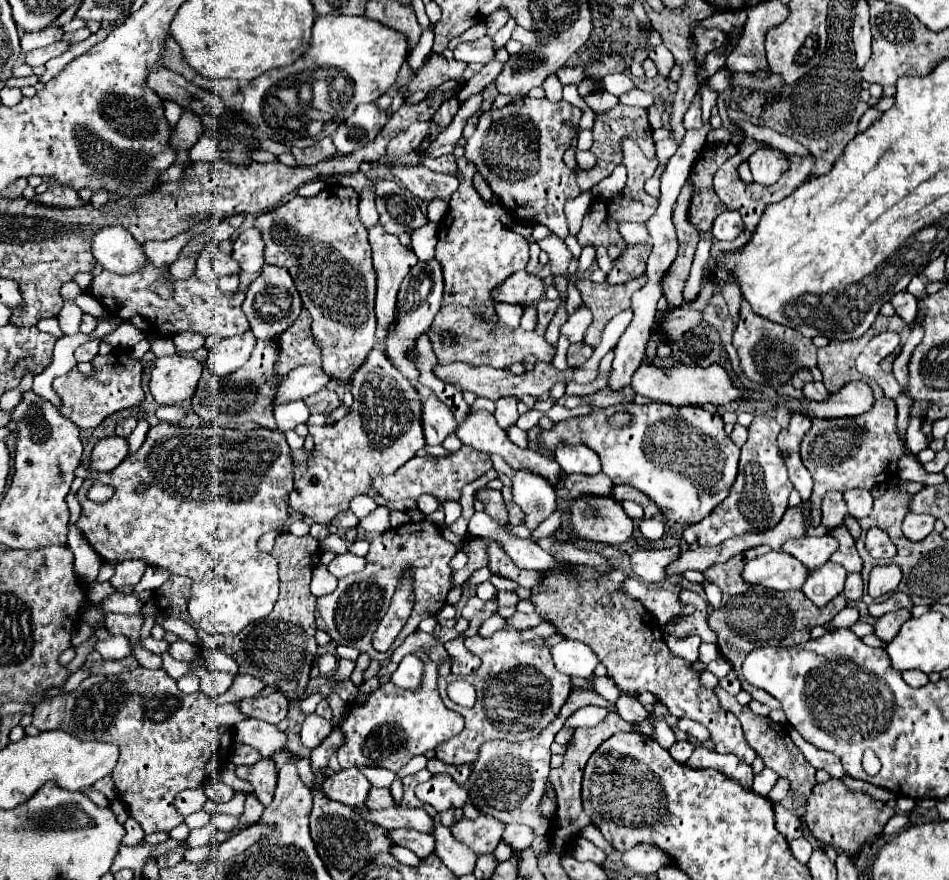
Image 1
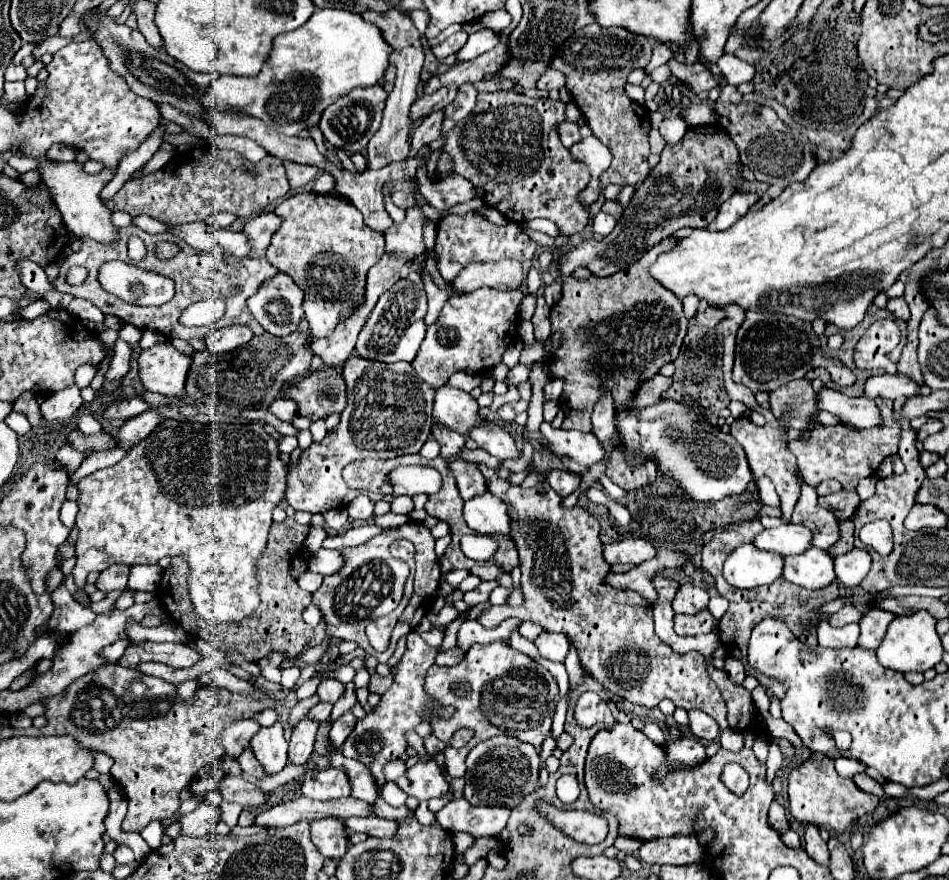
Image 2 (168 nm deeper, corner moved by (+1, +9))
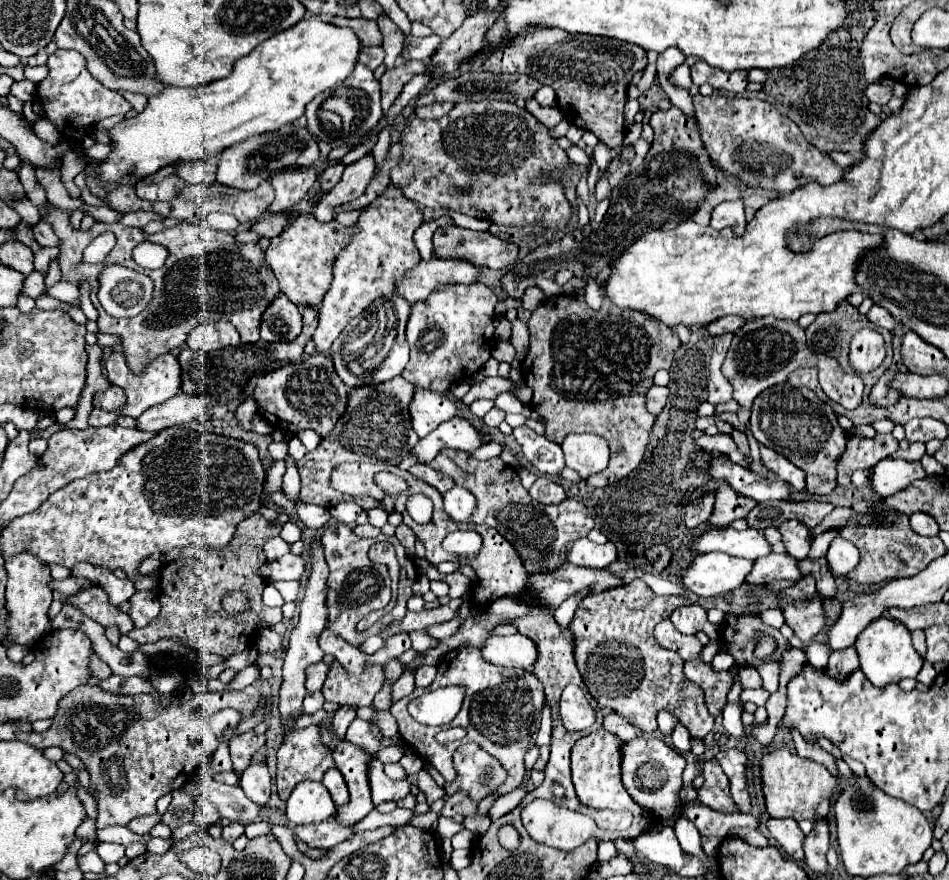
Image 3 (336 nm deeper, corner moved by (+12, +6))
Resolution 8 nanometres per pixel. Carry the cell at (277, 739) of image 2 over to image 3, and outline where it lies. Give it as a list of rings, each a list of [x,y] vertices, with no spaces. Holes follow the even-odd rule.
[[[251,762],[243,772],[239,784],[249,800],[253,800],[259,808],[265,808],[271,796],[271,776],[263,762]]]

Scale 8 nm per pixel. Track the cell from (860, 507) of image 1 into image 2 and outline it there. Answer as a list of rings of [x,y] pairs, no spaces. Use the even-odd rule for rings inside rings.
[[[840,489],[838,493],[832,493],[832,495],[824,495],[818,499],[818,503],[826,509],[830,509],[836,519],[850,519],[854,515],[854,511],[858,509],[860,505],[860,497],[856,493],[856,489]]]

